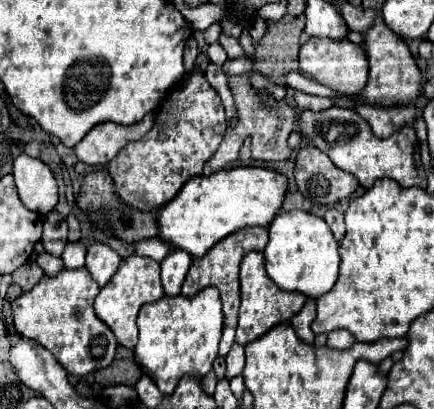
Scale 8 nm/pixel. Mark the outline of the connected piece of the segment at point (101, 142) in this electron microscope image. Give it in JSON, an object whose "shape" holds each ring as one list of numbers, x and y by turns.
{"shape":[[147,114,143,122,133,124,133,126,121,126,113,122,103,122,97,124,87,136,75,146,75,154,81,162,89,166,105,166,109,164,117,152,127,144,143,138,153,124,155,116]]}

